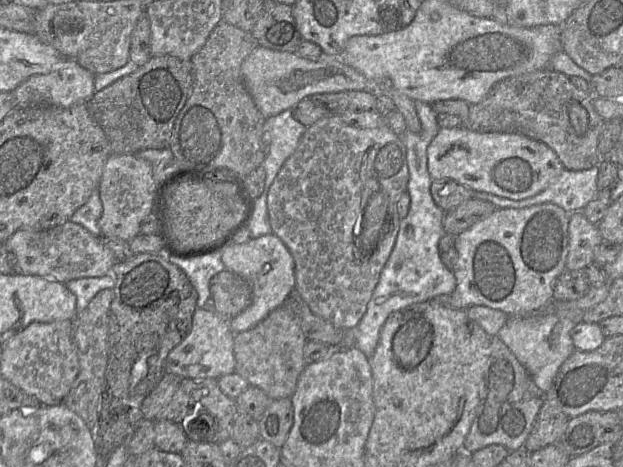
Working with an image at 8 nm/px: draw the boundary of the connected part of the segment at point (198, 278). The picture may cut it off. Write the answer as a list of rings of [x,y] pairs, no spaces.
[[[218,251],[215,253],[191,258],[191,259],[181,259],[173,256],[166,255],[165,253],[161,252],[163,255],[166,256],[166,259],[171,262],[172,264],[176,265],[179,269],[181,269],[188,279],[190,280],[191,284],[195,288],[198,294],[197,299],[197,308],[205,308],[205,309],[213,309],[213,300],[210,296],[210,281],[212,277],[219,272],[225,269],[225,266],[221,260],[222,252]]]

